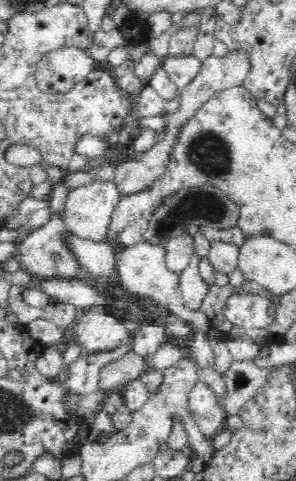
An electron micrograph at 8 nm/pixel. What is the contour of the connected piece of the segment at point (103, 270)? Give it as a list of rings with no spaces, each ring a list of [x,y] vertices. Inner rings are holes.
[[[71,233],[66,238],[84,268],[84,276],[108,285],[110,279],[116,276],[115,248],[110,245],[110,241],[96,243]]]

